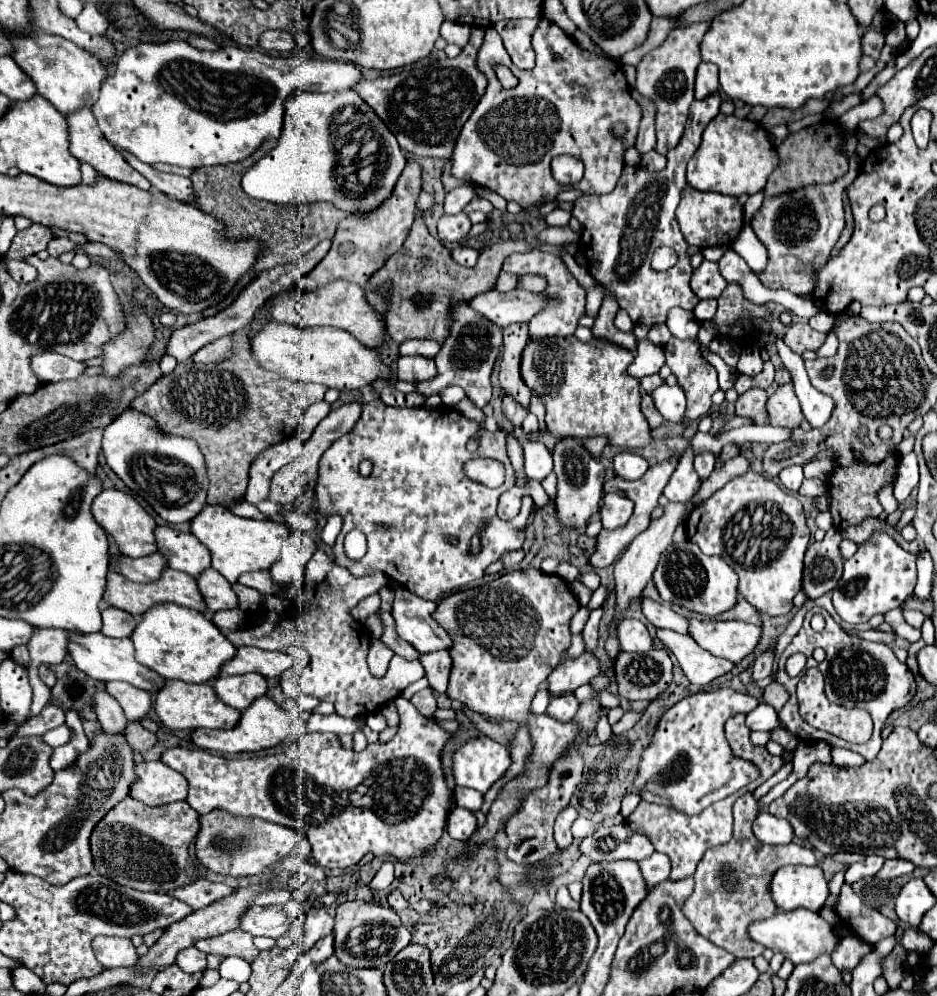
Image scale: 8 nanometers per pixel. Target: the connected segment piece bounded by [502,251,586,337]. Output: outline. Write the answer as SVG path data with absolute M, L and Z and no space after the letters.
M528 251L528 253L514 253L508 259L504 259L504 271L516 273L518 277L526 273L536 273L548 279L548 293L554 295L554 303L538 313L530 321L530 335L536 337L552 337L552 335L572 335L578 327L578 319L584 315L584 303L586 303L586 289L572 277L572 273L566 269L566 265L556 255L546 255L540 251Z

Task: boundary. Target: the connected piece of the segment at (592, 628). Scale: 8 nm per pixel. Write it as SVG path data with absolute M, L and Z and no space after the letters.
M596 609L590 613L590 619L582 631L584 635L584 643L586 643L586 651L594 651L596 649L596 641L598 641L598 621L602 617L602 609Z

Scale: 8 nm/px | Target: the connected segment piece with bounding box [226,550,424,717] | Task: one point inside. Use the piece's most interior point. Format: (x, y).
(337, 645)

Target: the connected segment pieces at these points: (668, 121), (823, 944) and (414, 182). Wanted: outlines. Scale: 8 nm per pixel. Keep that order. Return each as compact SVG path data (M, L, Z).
M694 23L684 29L672 29L664 43L650 53L644 55L644 59L636 65L636 91L644 97L652 99L658 107L656 115L656 151L666 155L666 149L676 147L684 133L684 125L688 121L688 109L694 101L694 77L696 67L700 65L700 41L704 33L708 31L708 23Z
M796 909L796 911L776 911L774 917L756 921L750 925L750 937L764 947L772 949L774 953L782 953L786 959L790 959L794 965L798 963L810 963L820 955L832 955L836 949L840 935L838 931L826 923L820 913L808 911L808 909Z
M408 159L406 169L398 177L392 195L380 207L368 213L354 213L348 219L344 219L338 225L328 255L308 275L296 281L290 287L290 291L316 291L316 287L322 287L332 279L348 279L364 287L364 283L372 277L372 273L378 271L384 265L384 261L402 247L404 237L408 235L414 221L416 199L420 191L422 191L422 167L414 159Z

